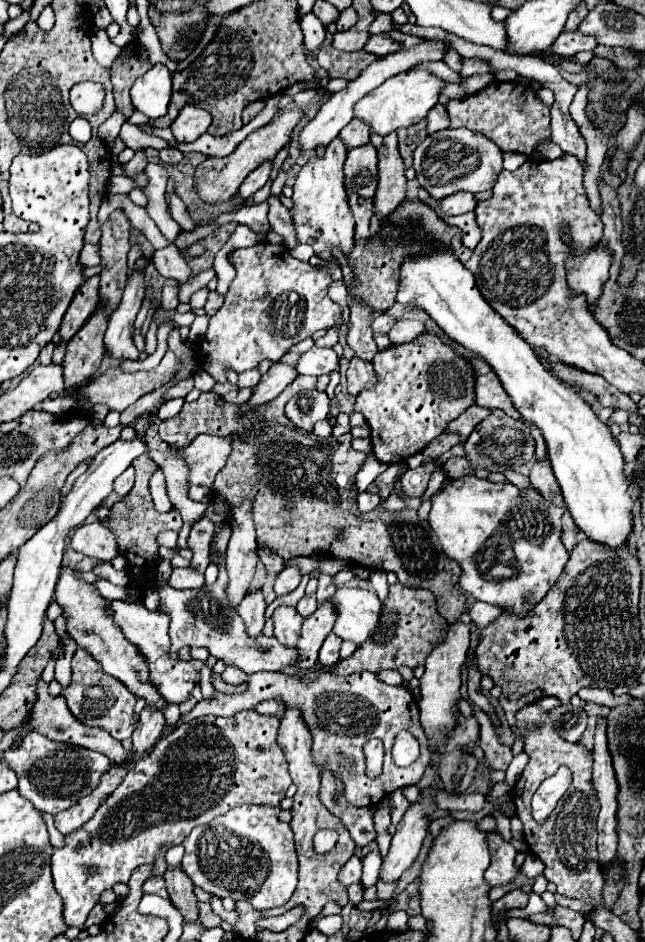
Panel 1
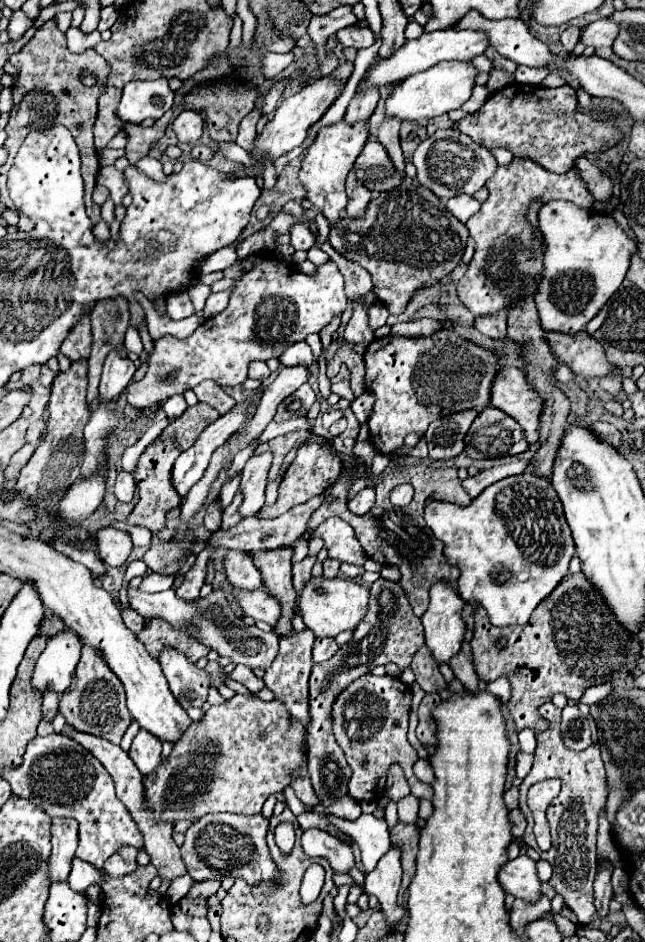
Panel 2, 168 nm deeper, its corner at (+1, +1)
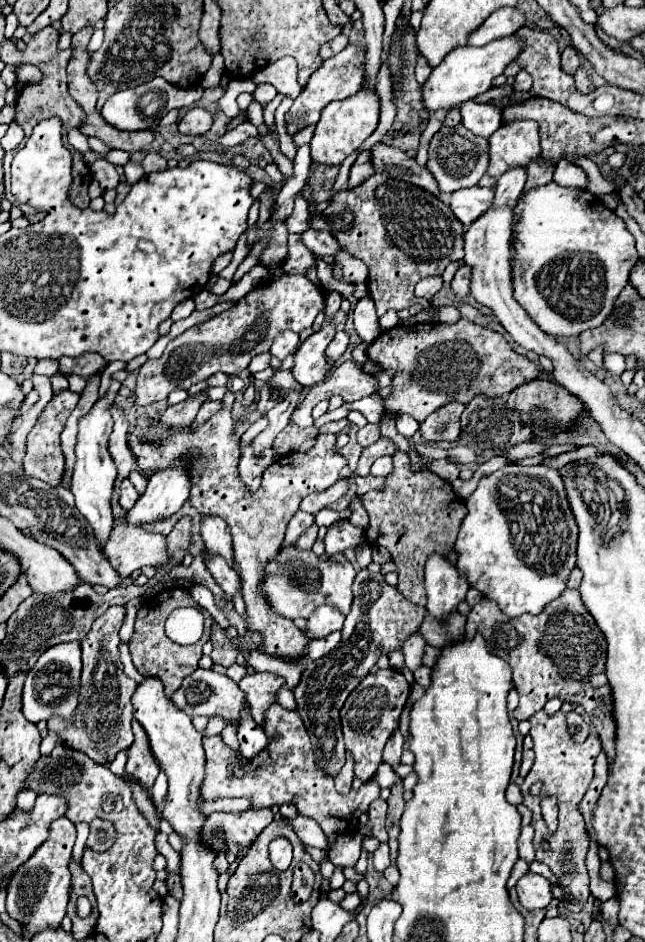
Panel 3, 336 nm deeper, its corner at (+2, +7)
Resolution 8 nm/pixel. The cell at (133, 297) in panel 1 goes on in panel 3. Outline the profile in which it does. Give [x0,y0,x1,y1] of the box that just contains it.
[70,379,122,547]

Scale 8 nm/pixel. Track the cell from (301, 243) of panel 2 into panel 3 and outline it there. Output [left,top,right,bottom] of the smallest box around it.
[302,229,340,257]

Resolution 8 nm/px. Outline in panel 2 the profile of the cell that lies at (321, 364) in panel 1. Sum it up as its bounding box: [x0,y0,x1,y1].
[279,341,315,367]

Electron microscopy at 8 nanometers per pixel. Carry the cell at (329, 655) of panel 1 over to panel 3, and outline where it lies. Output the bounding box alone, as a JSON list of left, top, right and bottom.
[308,631,340,659]

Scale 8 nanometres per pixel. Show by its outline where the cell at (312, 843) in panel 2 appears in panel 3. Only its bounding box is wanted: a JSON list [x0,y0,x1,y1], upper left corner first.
[290,815,330,851]

